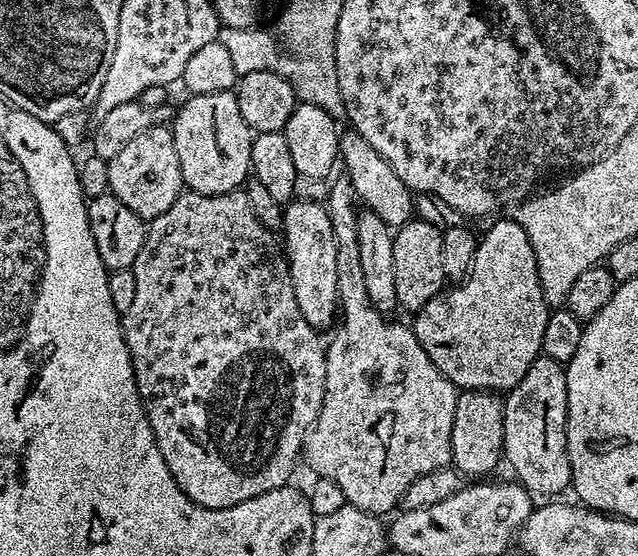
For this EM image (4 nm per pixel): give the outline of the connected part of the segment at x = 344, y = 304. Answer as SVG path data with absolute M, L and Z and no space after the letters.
M348 177L334 178L323 206L327 217L331 217L331 233L335 233L339 322L332 332L333 340L328 340L325 348L325 392L319 417L305 436L303 463L314 471L314 476L335 481L335 485L343 489L348 506L385 517L396 503L398 506L404 500L411 483L423 473L452 464L451 425L459 389L435 369L431 357L427 357L423 345L419 345L412 326L388 323L385 320L388 318L371 305L367 285L363 285L363 264L359 261L359 200L352 181Z

